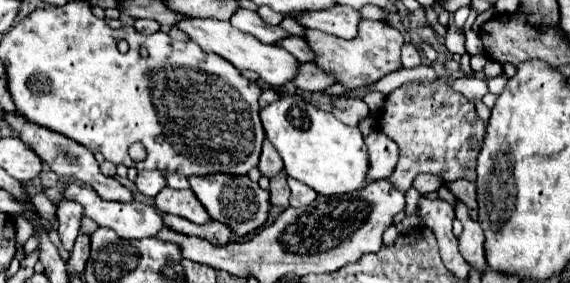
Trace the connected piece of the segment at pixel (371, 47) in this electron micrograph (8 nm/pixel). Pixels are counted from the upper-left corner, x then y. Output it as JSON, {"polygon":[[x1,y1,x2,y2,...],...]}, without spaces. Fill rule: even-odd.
{"polygon":[[374,20,360,22,360,34,354,40,342,40,318,30,306,30,306,40,316,52,316,64,322,70,330,70,330,74,336,74,336,78,340,78,340,84,348,88,378,82,382,76,402,68,400,48,404,44,404,38,396,28,392,28,386,22,374,22]]}

